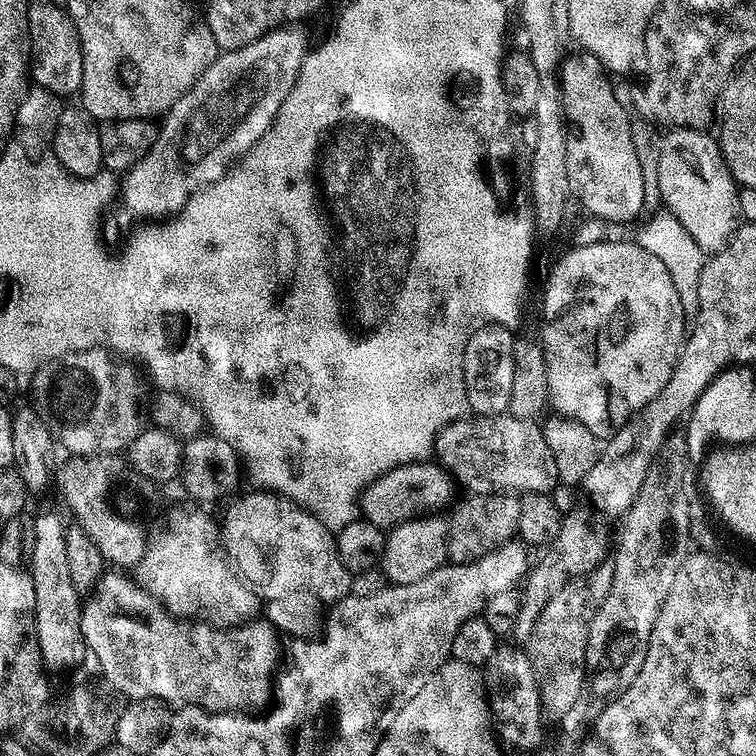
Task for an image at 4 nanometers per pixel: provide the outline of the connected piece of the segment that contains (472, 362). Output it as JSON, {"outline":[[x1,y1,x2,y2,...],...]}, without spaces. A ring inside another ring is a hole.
{"outline":[[491,322,473,327,468,334,462,358,462,374,468,407,477,416,499,416,508,409,510,385,514,382,514,345,511,327],[480,327,481,328,476,328]]}

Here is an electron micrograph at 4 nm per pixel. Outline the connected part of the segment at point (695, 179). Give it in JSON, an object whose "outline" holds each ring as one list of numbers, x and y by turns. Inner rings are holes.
{"outline":[[673,128,661,139,658,187,663,207,686,226,686,234,705,254,715,254,727,246,741,214,736,197,738,185,724,162,717,137,708,134,698,128]]}

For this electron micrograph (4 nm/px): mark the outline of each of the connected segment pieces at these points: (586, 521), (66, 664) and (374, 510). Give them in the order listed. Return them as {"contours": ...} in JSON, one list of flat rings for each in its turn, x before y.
{"contours":[[[576,508,573,512,565,511,563,513,564,521,558,530,558,538,554,538,552,543,547,545,539,553,540,561,531,565,526,579,522,584,520,592,520,609,518,610,518,622,514,633,517,641,527,642,534,628,534,622,538,620,538,614,566,586,570,578,584,576,590,570,594,570,600,564,605,563,606,557,610,552,610,536,600,529,600,524,592,520,592,516,584,508]],[[46,512,31,521,32,552,26,561,26,570,32,575,34,584,34,614,36,627,34,639,36,651,45,669,53,668,56,672,64,672,67,668,76,668,89,655,84,644,84,636,80,632,80,614,82,611,81,595,74,590,70,582,70,569,66,563,66,524,60,521,56,512]],[[439,463,403,464,391,468,386,474,379,476,373,484,369,484,360,494,358,508,363,519,369,520,379,528,391,530,405,520,428,518,439,513,436,512,439,508,447,509,453,503,452,488,454,489,452,475,445,468,441,468]]]}

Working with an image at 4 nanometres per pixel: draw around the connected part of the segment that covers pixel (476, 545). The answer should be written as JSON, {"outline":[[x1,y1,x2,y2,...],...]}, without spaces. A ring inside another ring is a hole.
{"outline":[[493,494,491,496,465,495,460,505,451,509,452,517,447,517,444,533,444,555,447,563,469,564,495,548,501,548,516,536,518,526,519,499,512,494]]}

